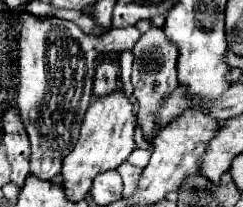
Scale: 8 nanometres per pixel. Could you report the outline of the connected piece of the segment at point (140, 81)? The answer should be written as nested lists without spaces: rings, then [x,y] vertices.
[[[152,26],[146,34],[140,36],[140,40],[134,44],[132,52],[138,54],[138,58],[134,60],[134,66],[132,66],[134,96],[138,98],[138,104],[140,104],[138,120],[140,120],[142,132],[146,136],[154,136],[158,132],[158,126],[154,124],[154,114],[162,106],[162,100],[178,86],[178,70],[176,70],[178,46],[172,40],[166,38],[166,34],[164,34],[162,28]]]

